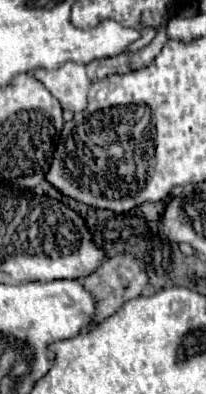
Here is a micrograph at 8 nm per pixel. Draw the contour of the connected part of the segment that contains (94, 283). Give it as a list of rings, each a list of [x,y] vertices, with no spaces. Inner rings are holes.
[[[118,254],[108,258],[94,274],[90,274],[88,278],[82,280],[82,284],[96,296],[98,300],[98,308],[96,308],[96,318],[94,324],[106,320],[108,316],[112,316],[124,302],[138,298],[144,288],[148,286],[148,274],[146,274],[146,264],[142,264],[142,260],[138,260],[136,256],[130,254]]]

